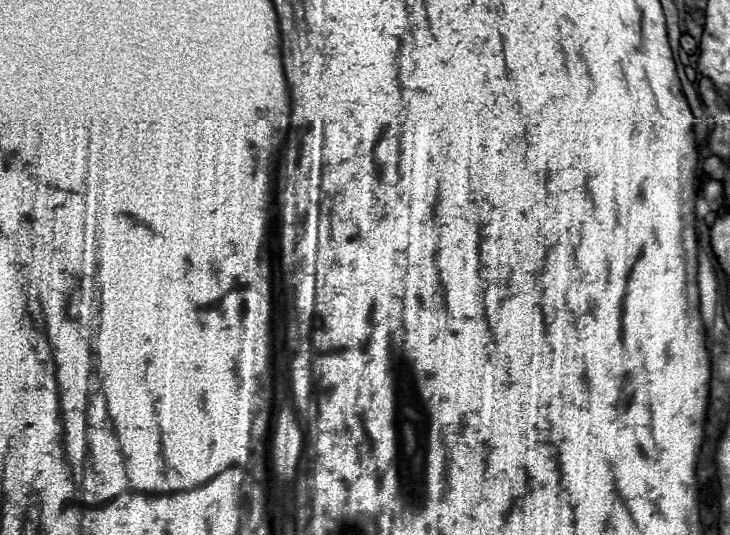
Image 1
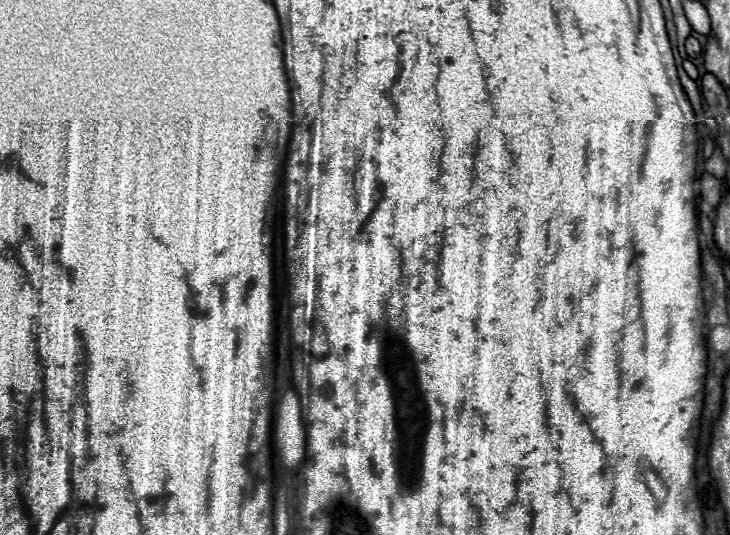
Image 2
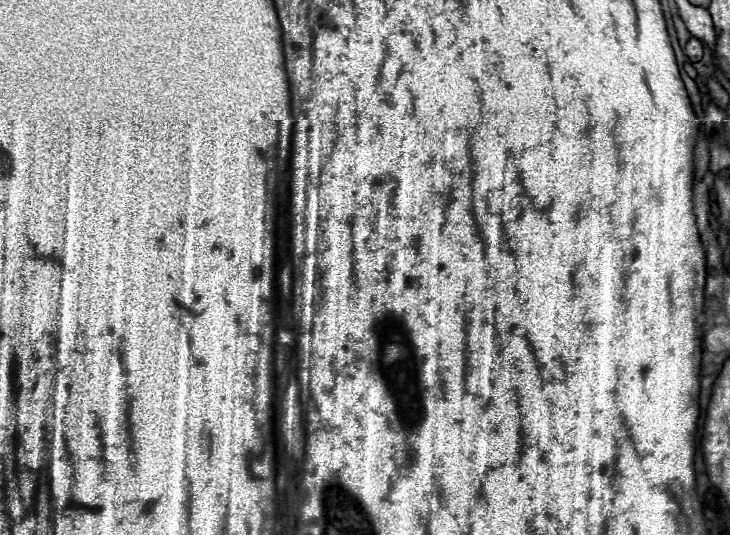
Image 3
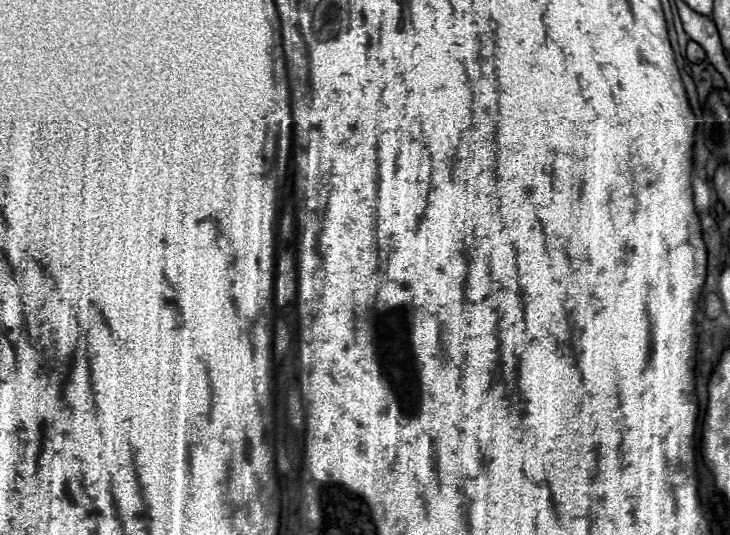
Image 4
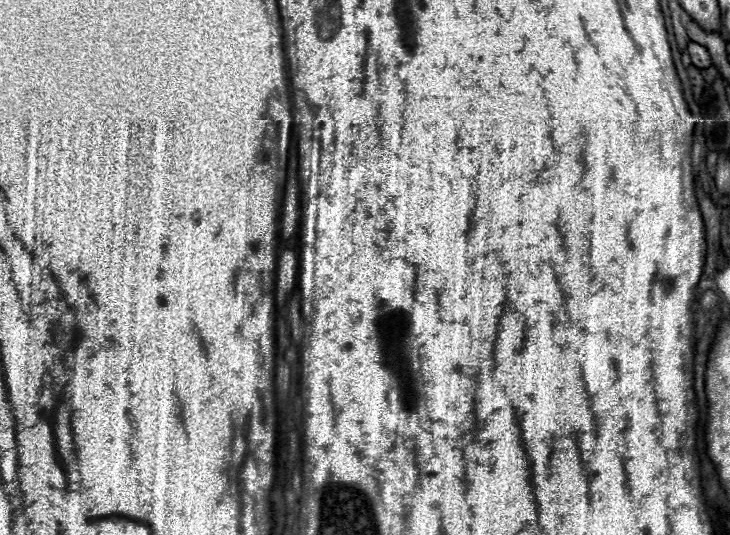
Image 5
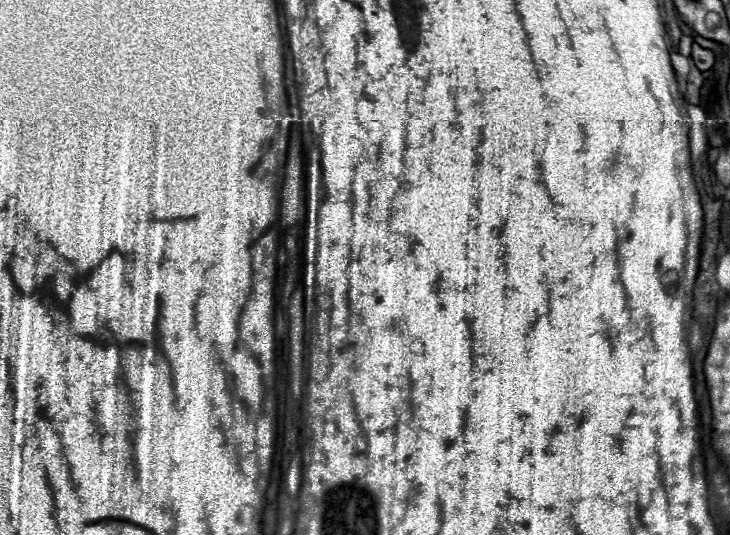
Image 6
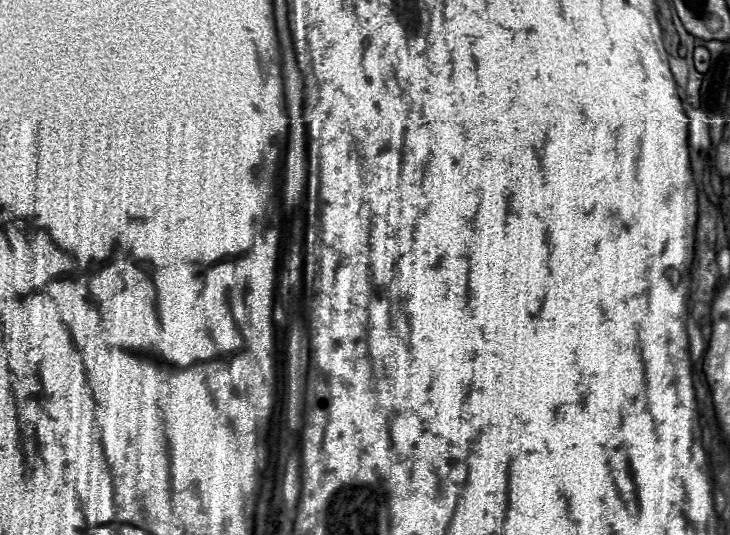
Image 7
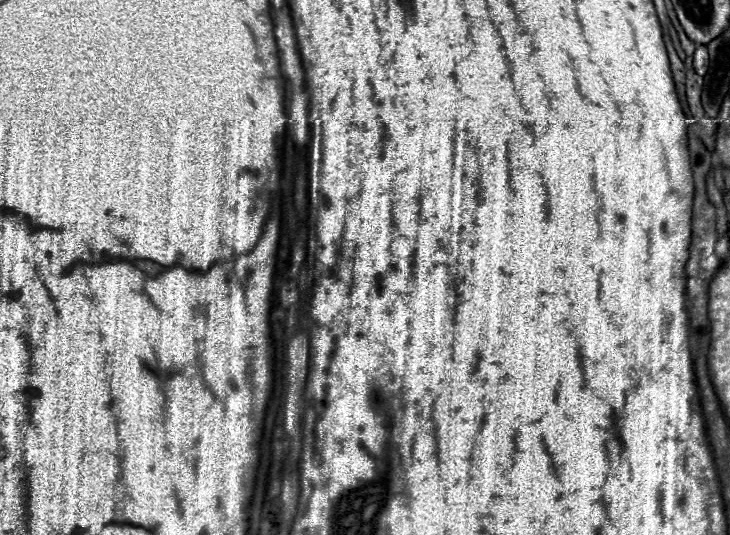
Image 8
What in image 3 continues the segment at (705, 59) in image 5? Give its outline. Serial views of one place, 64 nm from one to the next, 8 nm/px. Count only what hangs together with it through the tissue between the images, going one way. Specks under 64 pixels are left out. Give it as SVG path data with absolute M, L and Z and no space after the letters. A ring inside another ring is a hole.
M690 38L688 44L686 44L686 48L684 48L684 52L686 52L686 56L688 56L692 62L698 62L698 60L702 58L702 54L704 54L702 42L696 40L696 38Z

